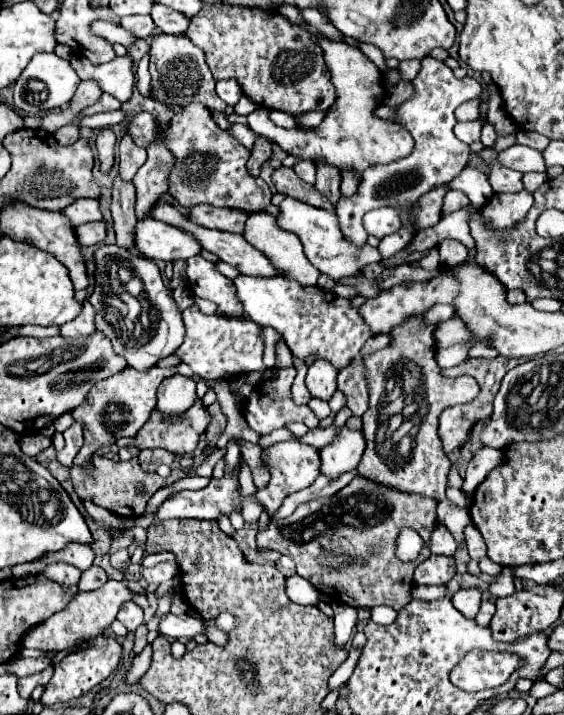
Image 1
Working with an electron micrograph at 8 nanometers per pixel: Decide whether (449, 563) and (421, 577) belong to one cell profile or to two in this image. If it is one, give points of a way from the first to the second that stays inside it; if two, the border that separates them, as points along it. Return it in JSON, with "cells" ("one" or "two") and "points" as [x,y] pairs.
{"cells":"one","points":[[437,573]]}

